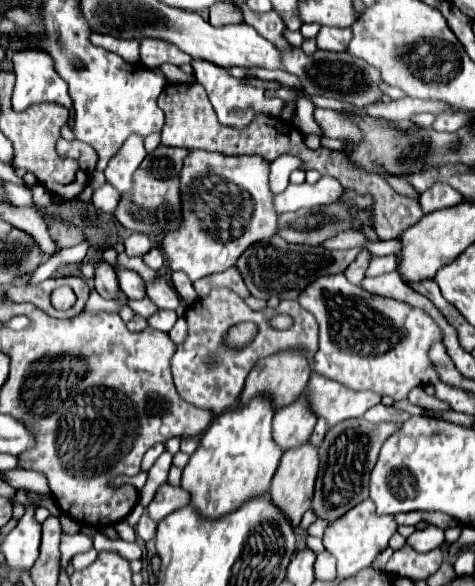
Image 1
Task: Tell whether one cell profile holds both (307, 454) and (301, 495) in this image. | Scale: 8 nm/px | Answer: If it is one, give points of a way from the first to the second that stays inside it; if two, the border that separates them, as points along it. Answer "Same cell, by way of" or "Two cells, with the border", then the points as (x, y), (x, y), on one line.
Same cell, by way of (305, 475)

